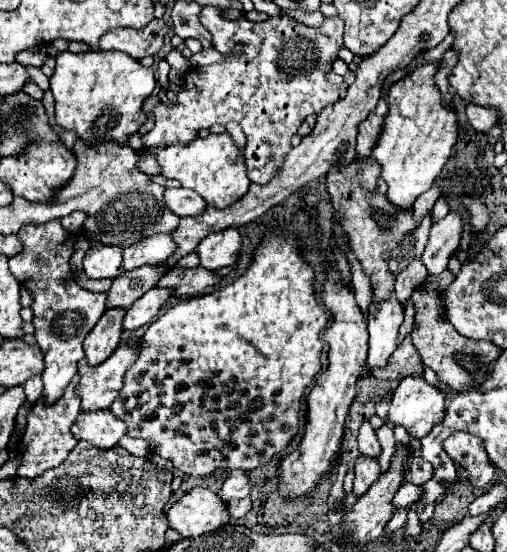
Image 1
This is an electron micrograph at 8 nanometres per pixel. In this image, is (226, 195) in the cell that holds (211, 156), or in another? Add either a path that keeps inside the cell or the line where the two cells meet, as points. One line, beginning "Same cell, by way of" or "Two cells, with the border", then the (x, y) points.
Same cell, by way of (203, 169), (217, 188)

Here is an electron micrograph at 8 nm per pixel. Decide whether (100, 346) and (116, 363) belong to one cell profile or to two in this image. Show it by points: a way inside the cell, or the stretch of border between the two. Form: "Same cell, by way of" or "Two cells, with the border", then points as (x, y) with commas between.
Two cells, with the border (85, 358), (90, 365), (99, 365), (106, 361), (120, 344)

